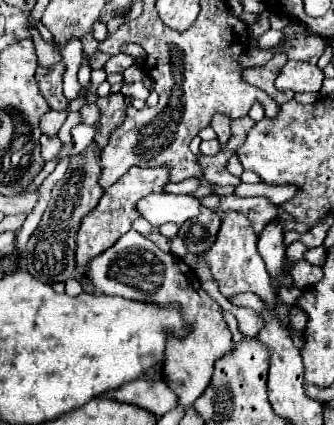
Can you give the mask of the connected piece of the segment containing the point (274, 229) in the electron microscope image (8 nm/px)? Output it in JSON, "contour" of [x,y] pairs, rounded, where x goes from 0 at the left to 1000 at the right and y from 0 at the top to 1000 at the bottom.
{"contour":[[[832,518],[808,522],[796,541],[772,560],[772,593],[796,621],[796,635],[808,640],[808,654],[832,654],[850,645],[850,607],[856,607],[856,579],[844,569],[844,532]]]}

